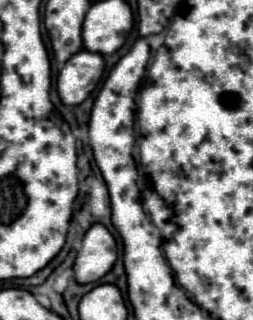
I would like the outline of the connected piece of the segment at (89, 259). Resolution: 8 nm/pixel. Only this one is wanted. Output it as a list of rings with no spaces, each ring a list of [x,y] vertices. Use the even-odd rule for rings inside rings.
[[[94,223],[84,235],[82,247],[74,263],[74,277],[78,283],[94,283],[104,277],[116,261],[116,241],[112,233],[102,225]]]

